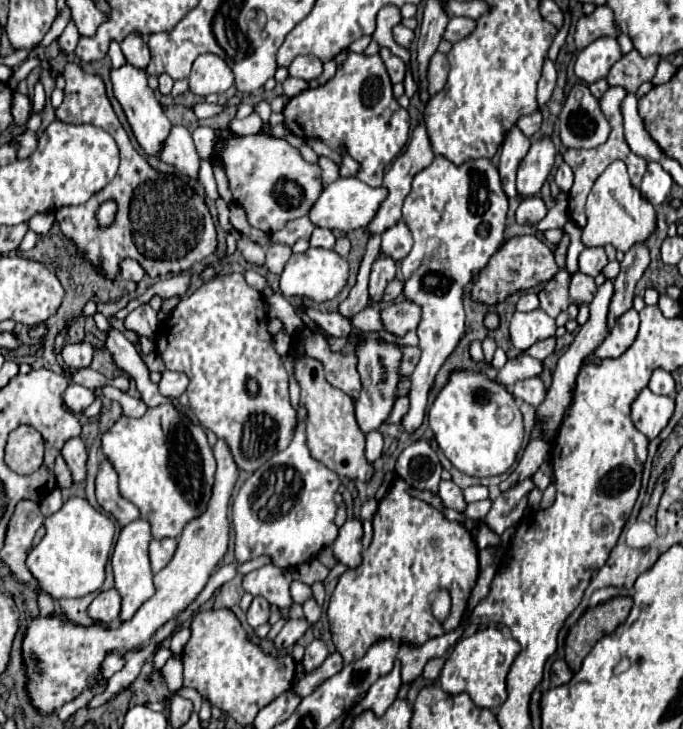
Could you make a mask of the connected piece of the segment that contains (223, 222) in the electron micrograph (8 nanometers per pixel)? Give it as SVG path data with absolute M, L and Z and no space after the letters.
M217 199L215 201L217 205L217 211L219 211L219 225L223 227L223 231L231 231L231 223L229 223L229 209L227 209L227 203L223 199Z

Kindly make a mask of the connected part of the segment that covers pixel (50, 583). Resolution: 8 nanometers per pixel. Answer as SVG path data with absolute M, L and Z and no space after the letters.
M71 497L63 507L45 519L45 537L27 557L27 567L39 585L55 599L83 597L101 589L105 581L105 565L113 547L115 525L113 521L93 509L87 499Z

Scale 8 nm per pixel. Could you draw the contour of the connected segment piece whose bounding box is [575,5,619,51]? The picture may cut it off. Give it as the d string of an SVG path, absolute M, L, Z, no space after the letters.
M601 5L591 15L585 15L579 19L577 31L575 31L575 47L581 51L595 39L617 37L617 33L619 33L619 27L615 23L613 11L607 5Z

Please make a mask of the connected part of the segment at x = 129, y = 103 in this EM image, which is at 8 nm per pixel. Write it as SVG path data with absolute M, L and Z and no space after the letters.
M125 63L123 67L111 67L109 79L113 83L115 99L121 103L137 143L147 155L159 155L159 147L163 147L163 139L167 139L167 131L171 131L171 121L165 117L161 103L155 99L155 93L147 85L147 71Z

